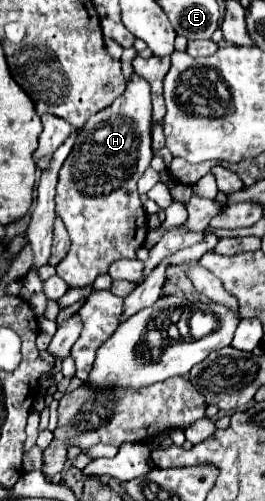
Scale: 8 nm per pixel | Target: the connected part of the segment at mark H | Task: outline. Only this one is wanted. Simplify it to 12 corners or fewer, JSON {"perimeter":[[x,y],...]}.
{"perimeter":[[150,85],[90,117],[64,161],[56,265],[84,287],[136,259],[148,215]]}

